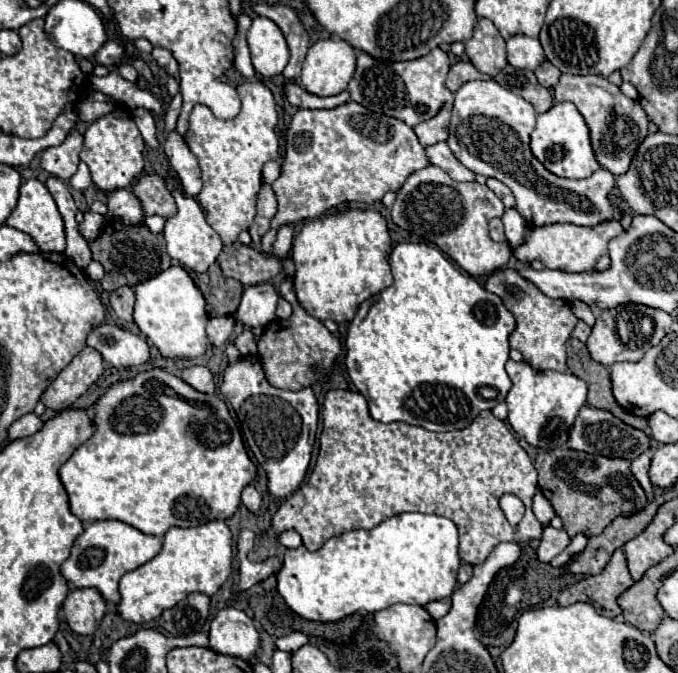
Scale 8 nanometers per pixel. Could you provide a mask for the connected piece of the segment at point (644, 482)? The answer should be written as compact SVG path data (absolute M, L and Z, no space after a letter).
M643 453L631 461L631 471L637 477L637 481L641 483L643 491L647 493L647 499L651 501L653 499L653 483L649 481L649 465L651 465L651 457L647 453Z

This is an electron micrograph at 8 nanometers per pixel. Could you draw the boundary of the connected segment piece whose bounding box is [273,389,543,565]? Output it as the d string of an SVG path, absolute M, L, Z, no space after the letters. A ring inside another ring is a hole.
M335 389L327 393L321 417L323 417L323 433L319 439L321 447L315 469L311 473L311 481L307 481L305 489L297 489L277 509L273 517L273 531L277 535L281 535L287 529L295 529L301 535L303 545L309 551L317 551L327 539L335 535L353 529L373 529L381 521L405 511L435 513L451 519L457 525L459 555L465 563L471 565L483 563L489 557L489 553L503 541L527 543L541 539L543 527L531 511L531 501L535 493L539 493L537 471L525 449L515 439L509 425L497 419L491 411L479 413L475 421L461 431L433 433L409 423L375 421L369 415L367 399L361 393ZM505 491L517 495L527 507L525 519L521 519L517 527L511 527L503 511L499 509L499 497Z

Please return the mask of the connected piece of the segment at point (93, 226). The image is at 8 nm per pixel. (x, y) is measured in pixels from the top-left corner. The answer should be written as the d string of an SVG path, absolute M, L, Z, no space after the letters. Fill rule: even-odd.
M87 211L85 213L85 221L79 223L79 233L83 235L85 241L93 241L101 233L103 223L105 223L105 217L103 215L93 213L93 211Z

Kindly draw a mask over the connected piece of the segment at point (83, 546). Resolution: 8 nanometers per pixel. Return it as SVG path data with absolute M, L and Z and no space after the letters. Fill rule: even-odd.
M93 521L87 525L87 529L75 539L71 547L71 555L61 565L61 575L71 583L75 589L81 587L95 587L99 589L101 597L109 603L119 603L119 579L141 567L143 563L151 561L163 547L161 537L145 535L139 529L123 523L123 521Z

